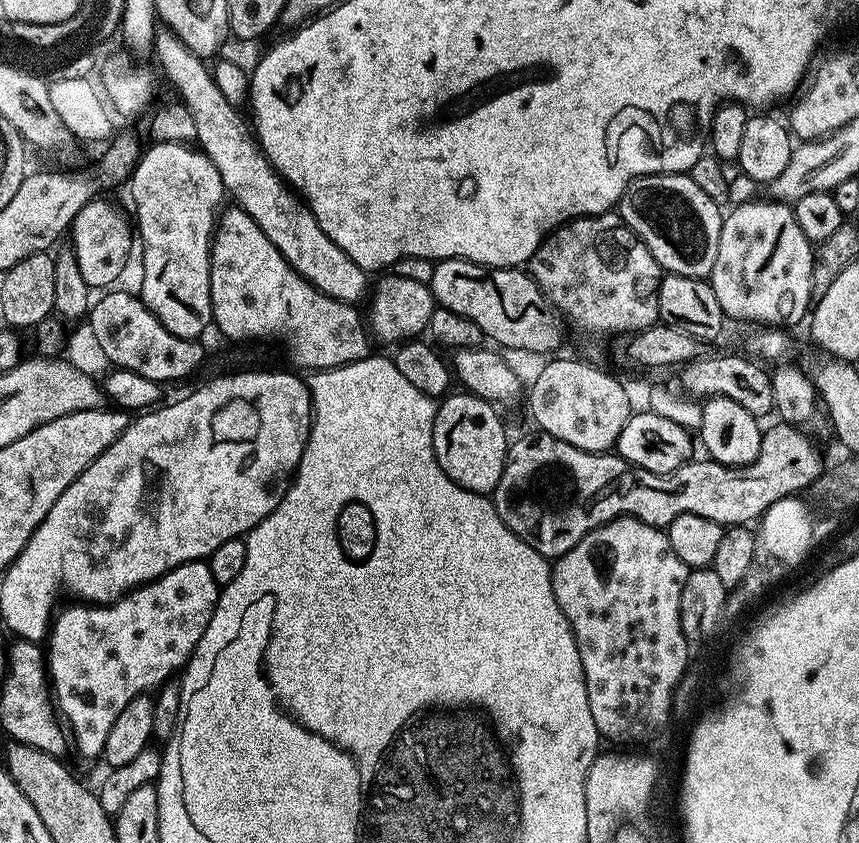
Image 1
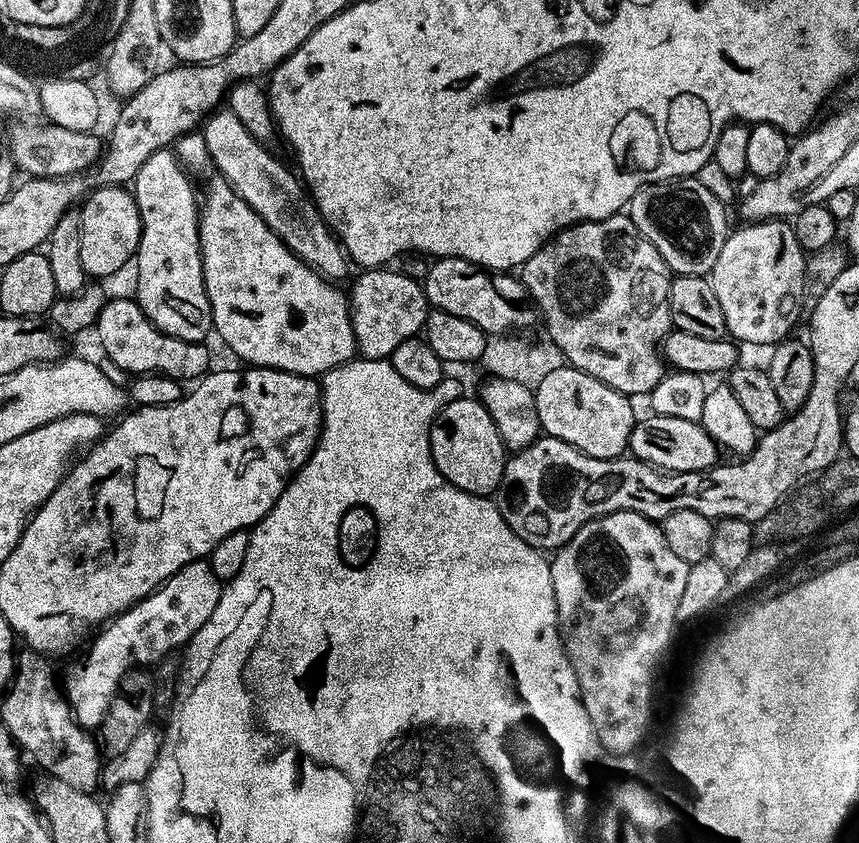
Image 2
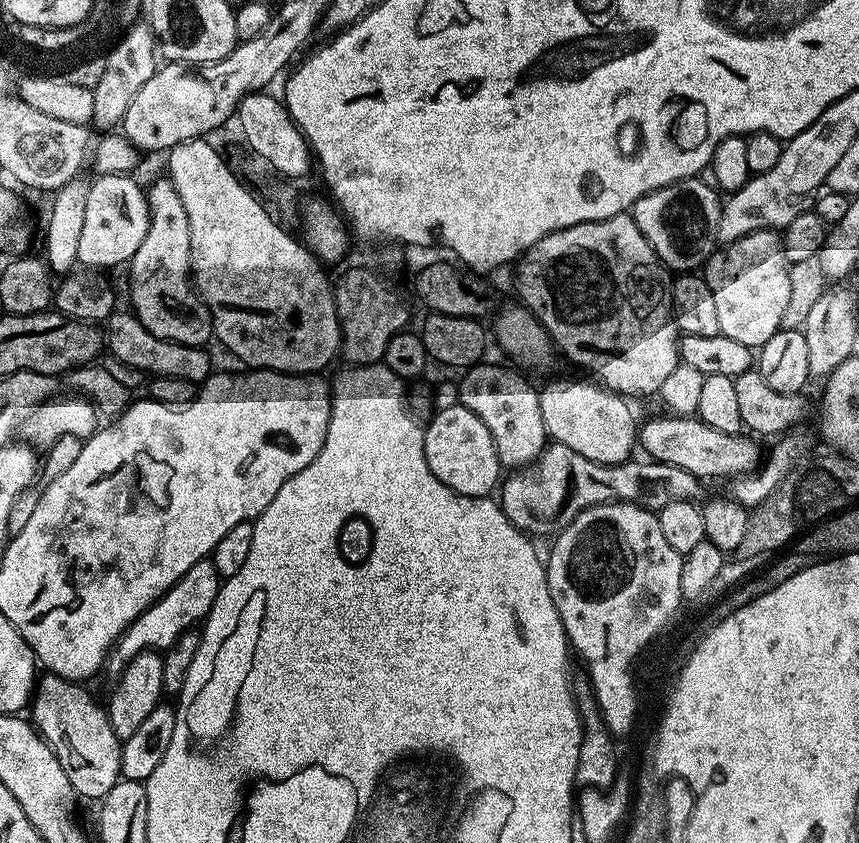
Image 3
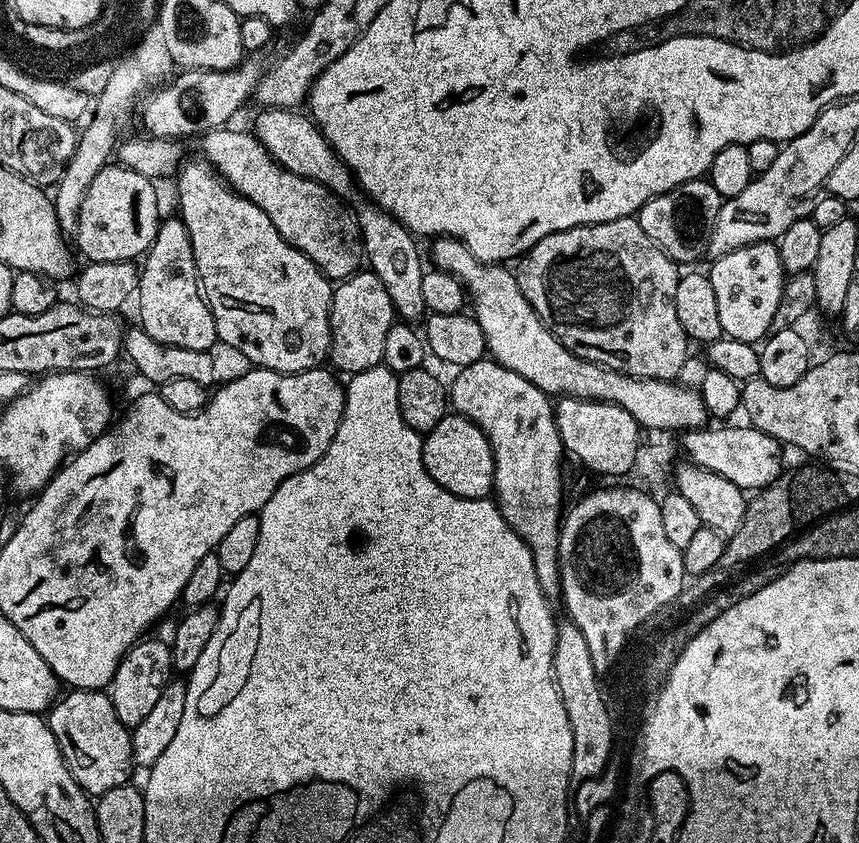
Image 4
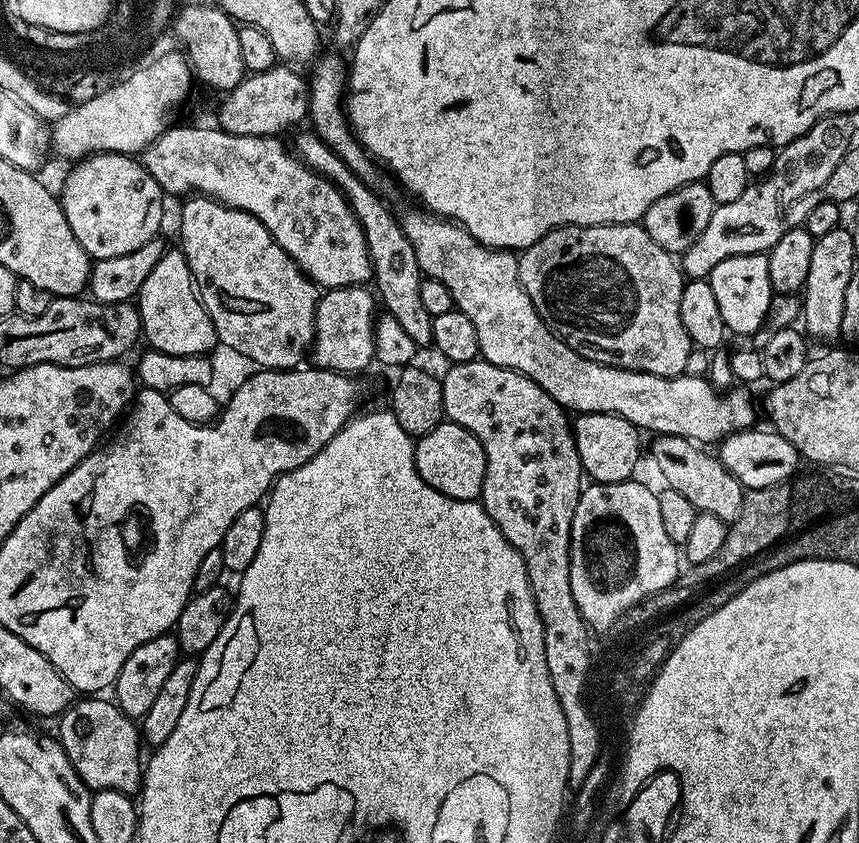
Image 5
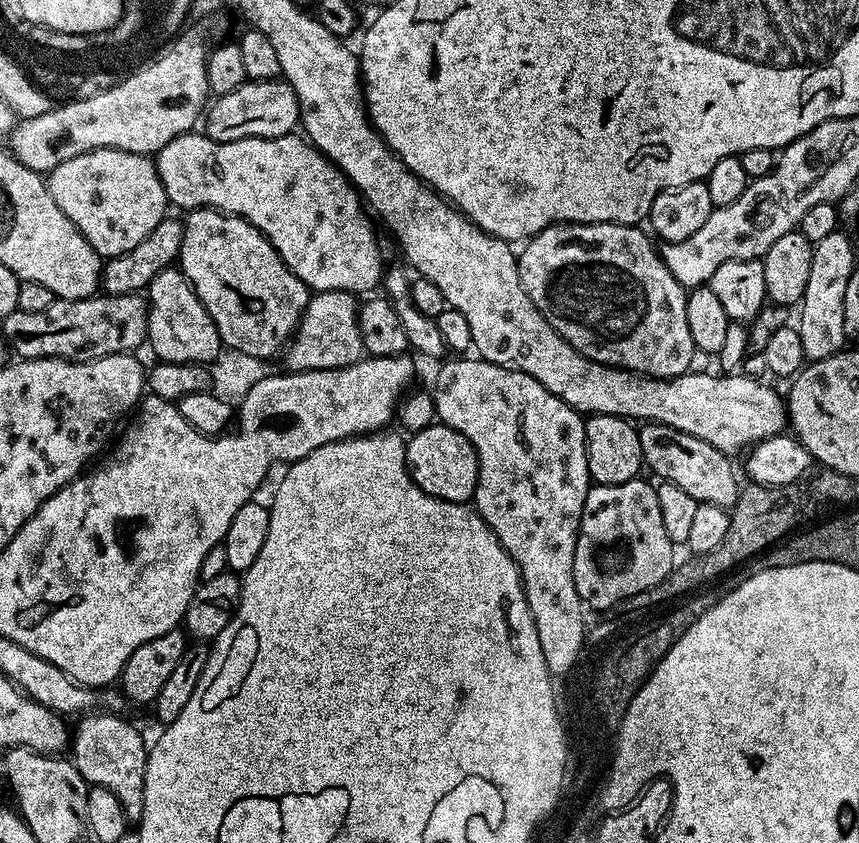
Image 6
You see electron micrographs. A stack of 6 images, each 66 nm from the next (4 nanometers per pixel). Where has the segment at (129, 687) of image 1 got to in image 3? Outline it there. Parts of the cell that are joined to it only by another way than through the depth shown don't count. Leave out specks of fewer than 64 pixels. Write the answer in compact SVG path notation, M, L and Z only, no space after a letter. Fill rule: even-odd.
M205 558L194 562L162 598L158 598L134 623L120 635L116 641L107 661L107 671L119 674L124 667L135 658L139 652L163 653L176 641L183 632L195 629L207 617L208 611L220 593L222 578L218 570L212 565L211 559ZM197 623L197 624L196 624Z

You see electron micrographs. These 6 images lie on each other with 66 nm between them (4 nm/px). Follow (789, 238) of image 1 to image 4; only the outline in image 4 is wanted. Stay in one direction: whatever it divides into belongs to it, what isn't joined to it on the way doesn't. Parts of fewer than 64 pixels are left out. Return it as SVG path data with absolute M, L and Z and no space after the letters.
M763 240L750 246L742 246L738 250L730 250L715 257L711 263L712 269L707 269L706 274L710 278L710 286L714 286L714 299L718 301L718 318L722 322L724 335L738 342L759 345L772 332L774 314L782 302L782 290L786 279L782 258L775 243Z

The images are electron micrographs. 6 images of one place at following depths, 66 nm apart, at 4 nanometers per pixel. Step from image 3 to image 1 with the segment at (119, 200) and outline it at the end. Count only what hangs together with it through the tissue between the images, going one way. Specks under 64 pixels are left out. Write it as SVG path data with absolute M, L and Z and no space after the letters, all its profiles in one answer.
M97 198L78 210L70 229L71 236L71 250L78 258L78 270L82 270L82 278L86 278L89 289L107 289L108 284L121 273L130 252L134 228L129 217L127 220L114 205L107 204L104 198Z

